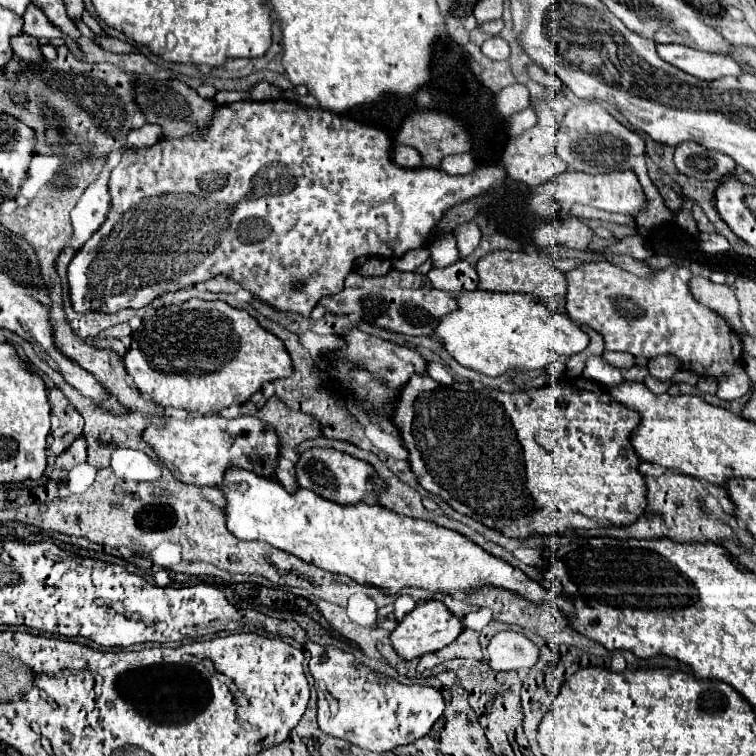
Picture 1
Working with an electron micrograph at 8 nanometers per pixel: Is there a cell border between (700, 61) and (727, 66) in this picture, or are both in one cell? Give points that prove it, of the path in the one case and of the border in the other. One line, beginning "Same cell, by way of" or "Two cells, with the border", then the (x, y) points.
Same cell, by way of (714, 63)

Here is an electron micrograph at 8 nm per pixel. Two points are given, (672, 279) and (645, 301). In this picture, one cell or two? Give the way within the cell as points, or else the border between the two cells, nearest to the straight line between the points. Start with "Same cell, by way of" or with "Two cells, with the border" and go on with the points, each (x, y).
Same cell, by way of (659, 295)

